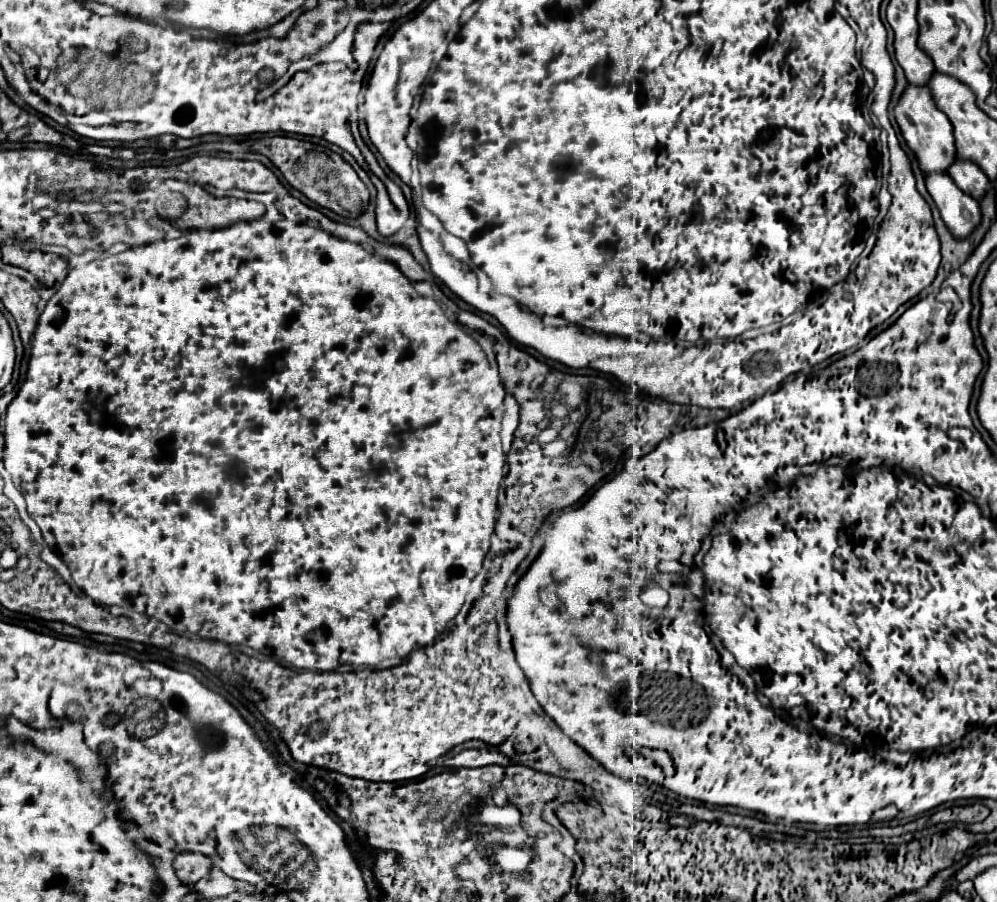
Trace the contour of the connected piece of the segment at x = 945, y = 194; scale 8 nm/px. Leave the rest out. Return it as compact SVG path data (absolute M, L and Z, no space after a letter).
M929 173L925 179L945 225L957 239L965 239L981 221L979 203L963 193L947 173Z

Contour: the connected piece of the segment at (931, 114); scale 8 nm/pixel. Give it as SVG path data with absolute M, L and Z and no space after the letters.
M907 85L905 91L899 95L899 99L895 99L891 103L891 113L901 129L901 135L905 137L907 145L915 151L919 165L923 169L923 173L929 171L947 171L947 167L953 163L955 157L955 139L953 139L953 127L947 119L947 115L943 115L933 99L931 99L931 91L927 85Z

